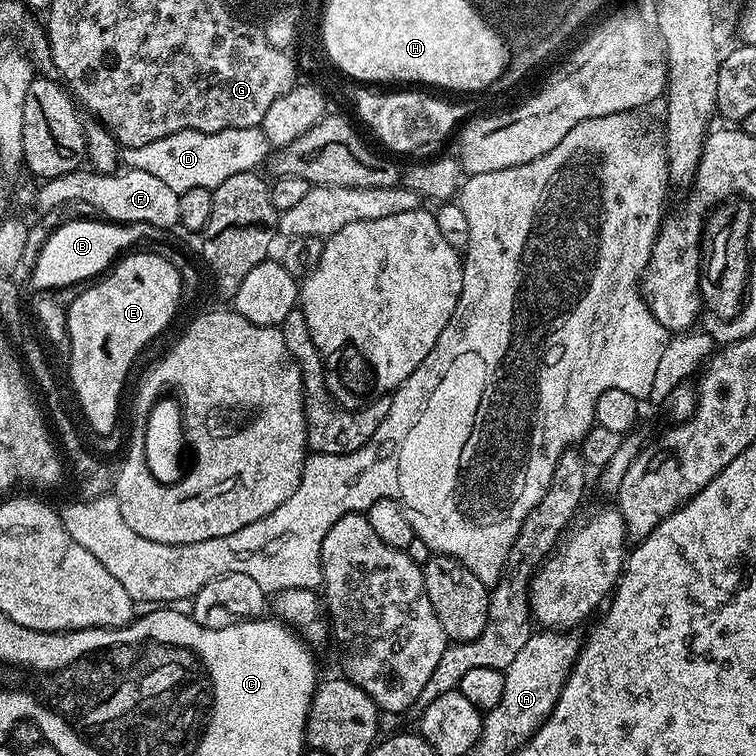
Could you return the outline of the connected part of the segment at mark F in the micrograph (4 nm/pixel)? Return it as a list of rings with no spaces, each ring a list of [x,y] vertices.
[[[129,167],[128,172],[97,172],[95,170],[77,170],[70,174],[45,180],[36,192],[36,204],[40,208],[56,208],[59,204],[72,204],[81,200],[92,208],[97,208],[105,221],[118,224],[153,223],[154,226],[175,229],[180,222],[178,202],[180,197],[166,182],[146,174],[146,170]]]

